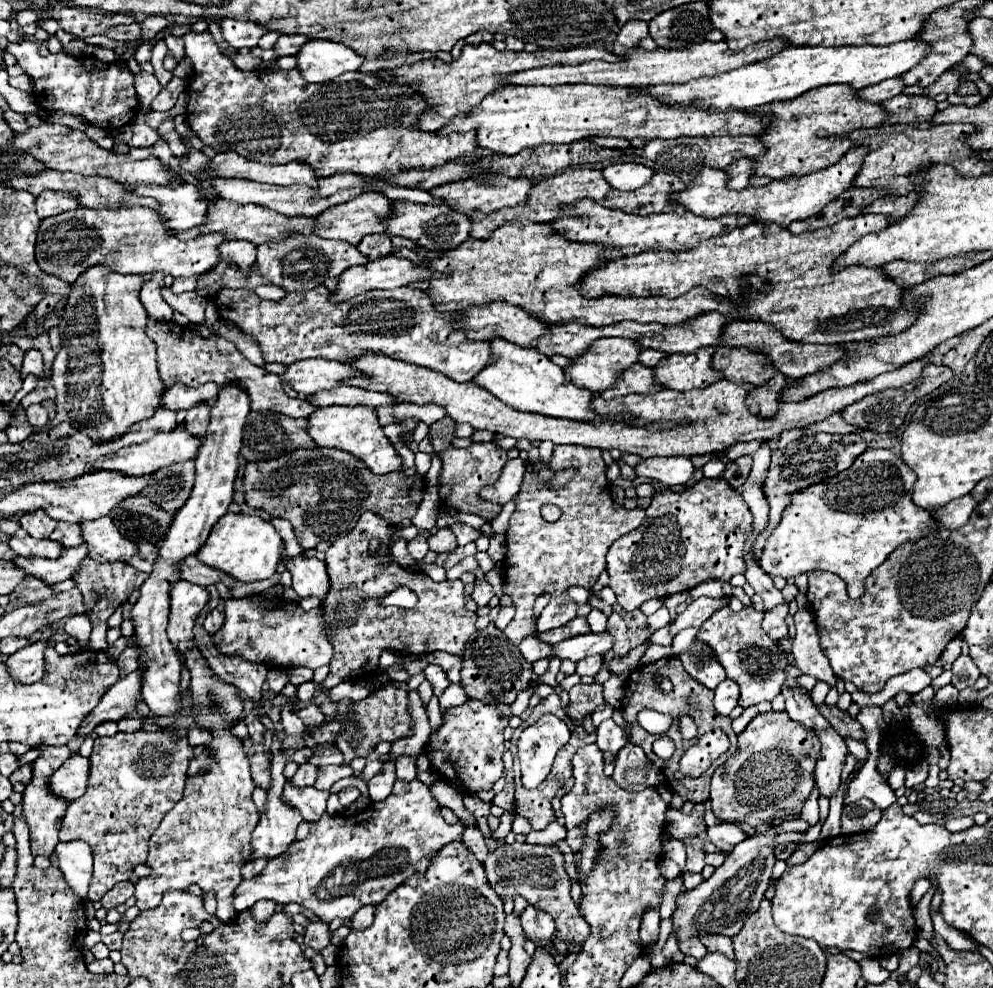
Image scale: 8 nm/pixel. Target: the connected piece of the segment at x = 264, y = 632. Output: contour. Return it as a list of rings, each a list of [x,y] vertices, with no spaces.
[[[263,597],[257,599],[229,599],[225,601],[225,623],[213,635],[215,647],[225,655],[239,655],[253,663],[273,659],[279,667],[309,667],[317,669],[327,665],[333,657],[333,645],[327,637],[323,609],[303,611],[297,603],[271,605]]]

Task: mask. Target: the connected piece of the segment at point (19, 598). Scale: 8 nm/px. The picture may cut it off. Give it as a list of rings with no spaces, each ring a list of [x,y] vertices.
[[[25,579],[23,583],[19,583],[19,587],[13,589],[13,593],[9,595],[9,605],[19,607],[19,605],[31,605],[31,603],[39,603],[45,601],[47,597],[55,595],[53,587],[49,587],[47,583],[43,583],[41,579]]]

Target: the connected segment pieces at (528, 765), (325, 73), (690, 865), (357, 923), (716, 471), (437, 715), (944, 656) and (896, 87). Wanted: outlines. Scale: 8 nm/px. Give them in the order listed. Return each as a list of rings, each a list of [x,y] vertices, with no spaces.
[[[543,715],[524,729],[518,741],[521,781],[528,789],[535,789],[551,771],[557,751],[569,741],[569,729],[555,715]]]
[[[311,39],[297,53],[297,69],[311,83],[325,83],[341,73],[357,71],[365,57],[355,53],[345,43]]]
[[[693,839],[691,845],[687,847],[687,871],[689,873],[701,873],[701,869],[705,867],[703,857],[705,857],[705,851],[701,849],[701,841]]]
[[[373,905],[363,907],[359,913],[353,915],[353,925],[351,925],[351,929],[367,929],[367,927],[373,923],[373,913],[375,913],[375,907],[373,907]]]
[[[712,459],[706,463],[703,467],[703,473],[705,478],[718,478],[725,469],[725,463],[719,459]]]
[[[433,695],[429,701],[426,708],[426,713],[429,718],[431,732],[433,732],[435,731],[435,727],[439,727],[442,723],[442,713],[439,707],[439,701],[435,695]]]
[[[955,637],[955,639],[949,641],[947,647],[943,649],[943,653],[941,653],[941,661],[943,661],[943,663],[953,663],[959,655],[961,655],[961,641]]]
[[[899,77],[899,79],[887,79],[887,81],[883,81],[883,83],[877,83],[875,87],[865,87],[863,91],[859,91],[859,95],[861,95],[863,99],[867,99],[867,101],[883,103],[883,101],[887,101],[887,99],[903,93],[903,89],[905,89],[905,83],[903,83],[903,79]]]

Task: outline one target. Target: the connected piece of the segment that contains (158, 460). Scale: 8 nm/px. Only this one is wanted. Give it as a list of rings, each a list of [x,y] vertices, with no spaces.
[[[171,431],[171,433],[159,433],[153,439],[139,443],[139,445],[131,445],[131,447],[123,447],[119,453],[101,459],[95,467],[97,469],[109,469],[109,471],[123,471],[125,475],[147,475],[147,473],[155,473],[161,467],[169,467],[175,463],[183,463],[189,459],[195,459],[197,453],[201,449],[201,439],[197,435],[191,435],[187,431]]]

